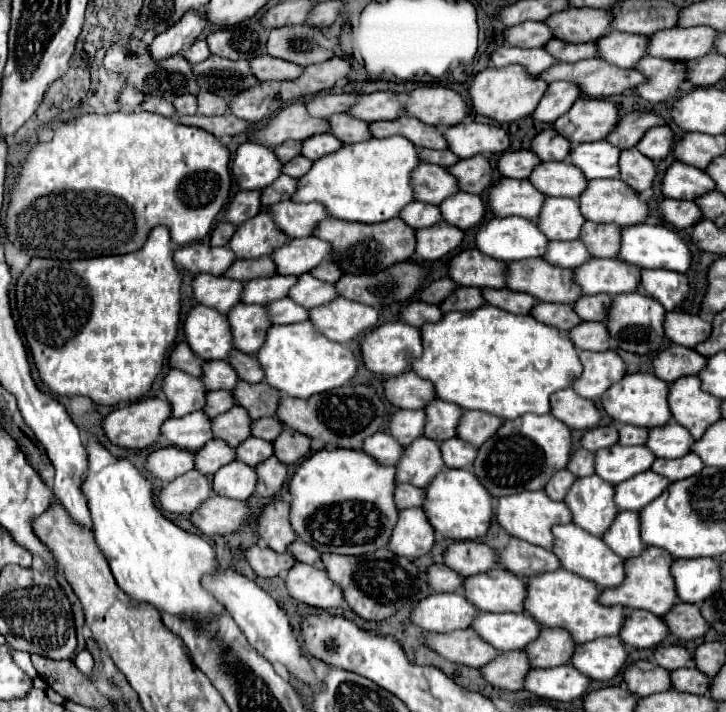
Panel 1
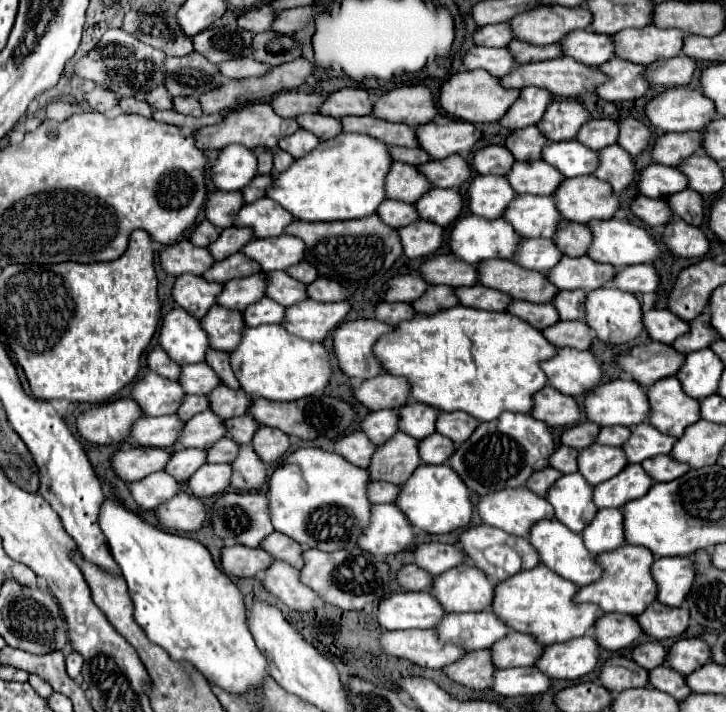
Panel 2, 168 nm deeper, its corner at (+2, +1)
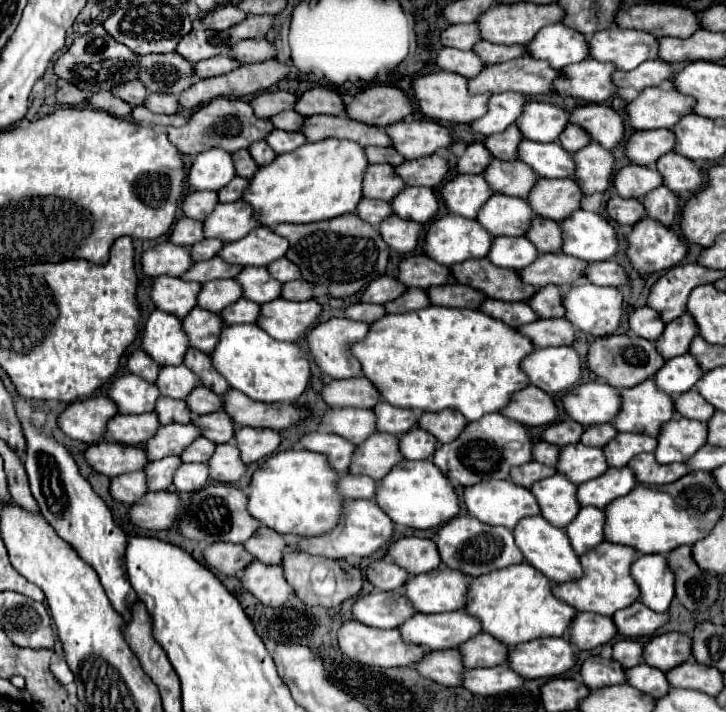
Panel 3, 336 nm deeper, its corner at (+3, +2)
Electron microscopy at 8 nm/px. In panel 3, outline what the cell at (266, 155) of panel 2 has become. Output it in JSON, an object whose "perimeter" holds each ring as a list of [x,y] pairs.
{"perimeter":[[[238,150],[238,152],[232,154],[232,158],[234,158],[234,164],[236,164],[236,168],[238,168],[238,176],[252,178],[252,176],[256,174],[256,170],[260,168],[260,166],[254,162],[254,158],[250,156],[248,150]]]}

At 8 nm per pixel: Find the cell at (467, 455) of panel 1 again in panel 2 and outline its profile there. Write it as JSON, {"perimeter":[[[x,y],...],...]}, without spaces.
{"perimeter":[[[431,433],[427,435],[427,439],[419,441],[419,453],[421,453],[419,457],[423,463],[431,463],[431,465],[445,463],[453,451],[455,451],[455,443],[439,433]]]}

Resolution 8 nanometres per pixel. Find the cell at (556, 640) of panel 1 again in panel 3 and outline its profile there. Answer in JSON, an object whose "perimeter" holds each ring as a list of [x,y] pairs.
{"perimeter":[[[486,632],[466,642],[466,646],[460,646],[460,650],[466,654],[468,668],[490,668],[490,666],[506,664],[510,654],[510,648],[504,642],[496,640]]]}

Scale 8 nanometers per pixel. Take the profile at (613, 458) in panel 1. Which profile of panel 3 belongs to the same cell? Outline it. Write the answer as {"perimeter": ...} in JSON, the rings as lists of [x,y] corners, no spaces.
{"perimeter":[[[578,442],[574,446],[562,448],[562,458],[558,460],[556,470],[568,476],[574,484],[582,484],[602,476],[608,470],[608,462],[602,448]]]}

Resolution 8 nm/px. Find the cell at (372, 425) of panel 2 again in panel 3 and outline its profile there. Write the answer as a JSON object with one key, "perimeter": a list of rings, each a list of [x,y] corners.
{"perimeter":[[[332,408],[322,416],[322,422],[330,426],[330,432],[342,434],[342,438],[354,442],[356,446],[366,442],[376,430],[374,410],[360,408]]]}

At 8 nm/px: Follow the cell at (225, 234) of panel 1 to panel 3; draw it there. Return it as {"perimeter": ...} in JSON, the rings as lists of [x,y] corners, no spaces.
{"perimeter":[[[178,218],[178,222],[174,224],[174,230],[170,234],[170,242],[190,248],[202,240],[204,240],[204,224],[202,222],[192,220],[192,218]]]}

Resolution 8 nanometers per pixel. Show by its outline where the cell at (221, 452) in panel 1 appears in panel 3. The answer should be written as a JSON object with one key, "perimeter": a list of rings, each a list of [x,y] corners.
{"perimeter":[[[166,456],[162,460],[154,460],[150,462],[150,466],[146,466],[146,476],[148,476],[148,486],[150,490],[168,490],[172,486],[172,478],[174,472],[178,470],[178,466],[182,464],[180,456]]]}

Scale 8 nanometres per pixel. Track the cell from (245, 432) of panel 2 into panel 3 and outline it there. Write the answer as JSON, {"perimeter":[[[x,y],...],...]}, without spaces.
{"perimeter":[[[224,410],[198,416],[198,426],[202,426],[202,436],[210,438],[216,444],[230,442],[234,438],[234,432],[236,432],[234,420]]]}

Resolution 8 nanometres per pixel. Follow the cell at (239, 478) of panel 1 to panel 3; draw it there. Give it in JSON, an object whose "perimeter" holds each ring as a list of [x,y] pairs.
{"perimeter":[[[182,464],[174,474],[174,486],[180,492],[202,490],[210,480],[208,464]]]}

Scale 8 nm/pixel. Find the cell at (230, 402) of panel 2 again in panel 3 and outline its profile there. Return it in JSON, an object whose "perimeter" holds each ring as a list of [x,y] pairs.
{"perimeter":[[[196,386],[196,390],[190,394],[190,398],[186,398],[186,404],[190,406],[190,410],[194,414],[212,414],[212,412],[218,412],[224,404],[224,398],[218,396],[216,392],[212,392],[210,388],[206,386]]]}

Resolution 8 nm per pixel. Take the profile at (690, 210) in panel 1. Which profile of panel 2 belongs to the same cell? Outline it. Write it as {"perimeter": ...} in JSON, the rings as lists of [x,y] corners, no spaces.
{"perimeter":[[[637,195],[631,203],[629,209],[635,217],[639,217],[645,225],[655,227],[671,221],[671,211],[663,199],[647,199],[643,195]]]}

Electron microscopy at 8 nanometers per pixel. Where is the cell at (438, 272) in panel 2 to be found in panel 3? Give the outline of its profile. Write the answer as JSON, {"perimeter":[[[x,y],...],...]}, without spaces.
{"perimeter":[[[420,254],[420,256],[408,256],[400,262],[400,282],[404,282],[408,288],[430,288],[438,284],[454,282],[452,270],[444,264],[438,264],[436,260]]]}

